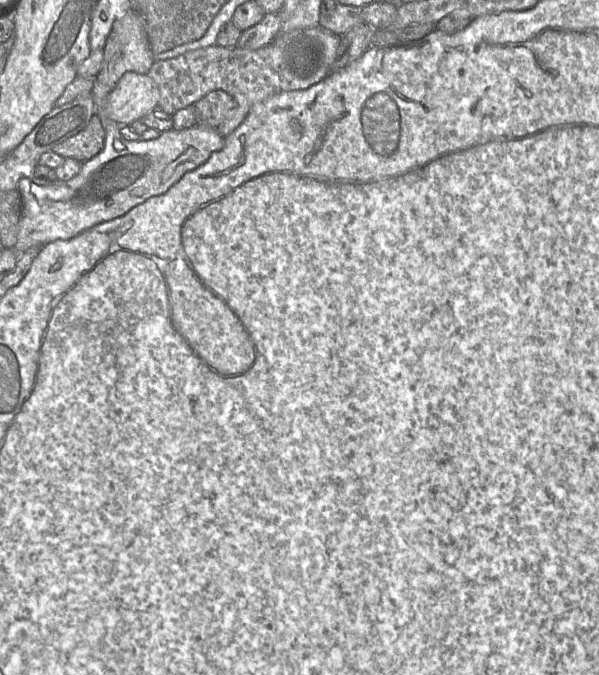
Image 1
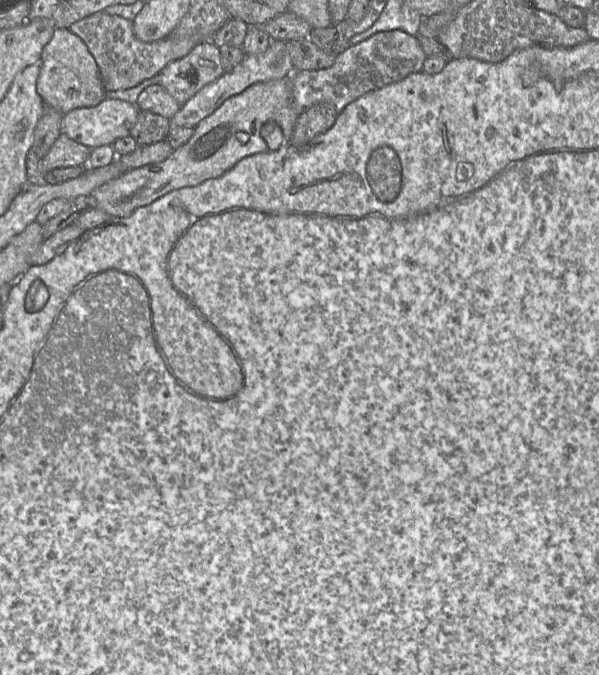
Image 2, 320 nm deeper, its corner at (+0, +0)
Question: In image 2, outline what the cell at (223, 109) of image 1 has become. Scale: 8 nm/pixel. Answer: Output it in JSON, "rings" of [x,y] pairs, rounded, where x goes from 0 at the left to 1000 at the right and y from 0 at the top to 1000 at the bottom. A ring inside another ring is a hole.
{"rings":[[[671,44],[633,47],[583,68],[548,101],[491,105],[484,114],[489,156],[497,170],[528,154],[549,154],[568,167],[608,139],[664,121],[706,102],[713,83],[696,56]]]}

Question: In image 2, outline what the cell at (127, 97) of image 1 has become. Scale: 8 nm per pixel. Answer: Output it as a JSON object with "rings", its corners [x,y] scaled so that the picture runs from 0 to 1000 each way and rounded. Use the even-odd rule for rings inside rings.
{"rings":[[[177,144],[159,159],[127,160],[105,172],[102,197],[150,221],[187,215],[194,207],[212,203],[227,182],[232,161],[227,154]]]}

